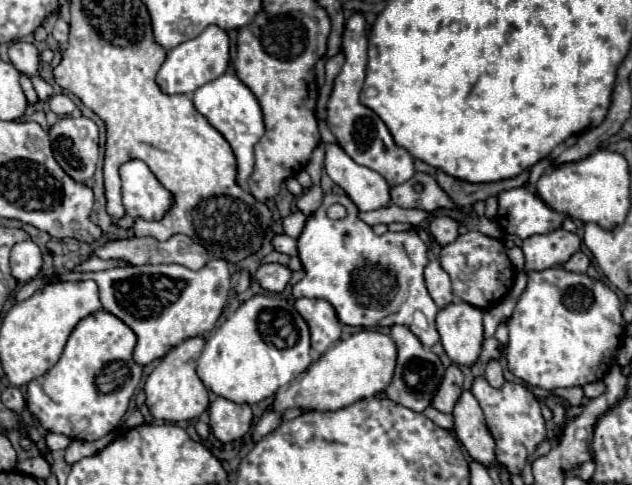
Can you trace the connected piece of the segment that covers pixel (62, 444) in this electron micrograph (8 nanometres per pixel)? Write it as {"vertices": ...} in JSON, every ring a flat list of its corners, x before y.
{"vertices":[[46,433,46,445,48,445,52,451,56,451,56,449,66,449,70,443,72,443,72,439,66,437,66,435]]}

